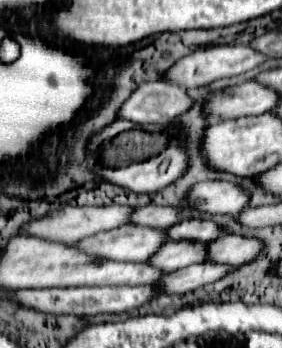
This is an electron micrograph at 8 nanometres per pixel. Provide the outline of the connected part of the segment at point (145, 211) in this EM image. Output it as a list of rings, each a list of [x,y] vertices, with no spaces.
[[[148,205],[148,207],[136,207],[132,213],[136,213],[136,217],[132,217],[130,225],[148,225],[148,227],[156,227],[156,229],[170,227],[182,219],[178,209],[174,209],[174,207]]]

